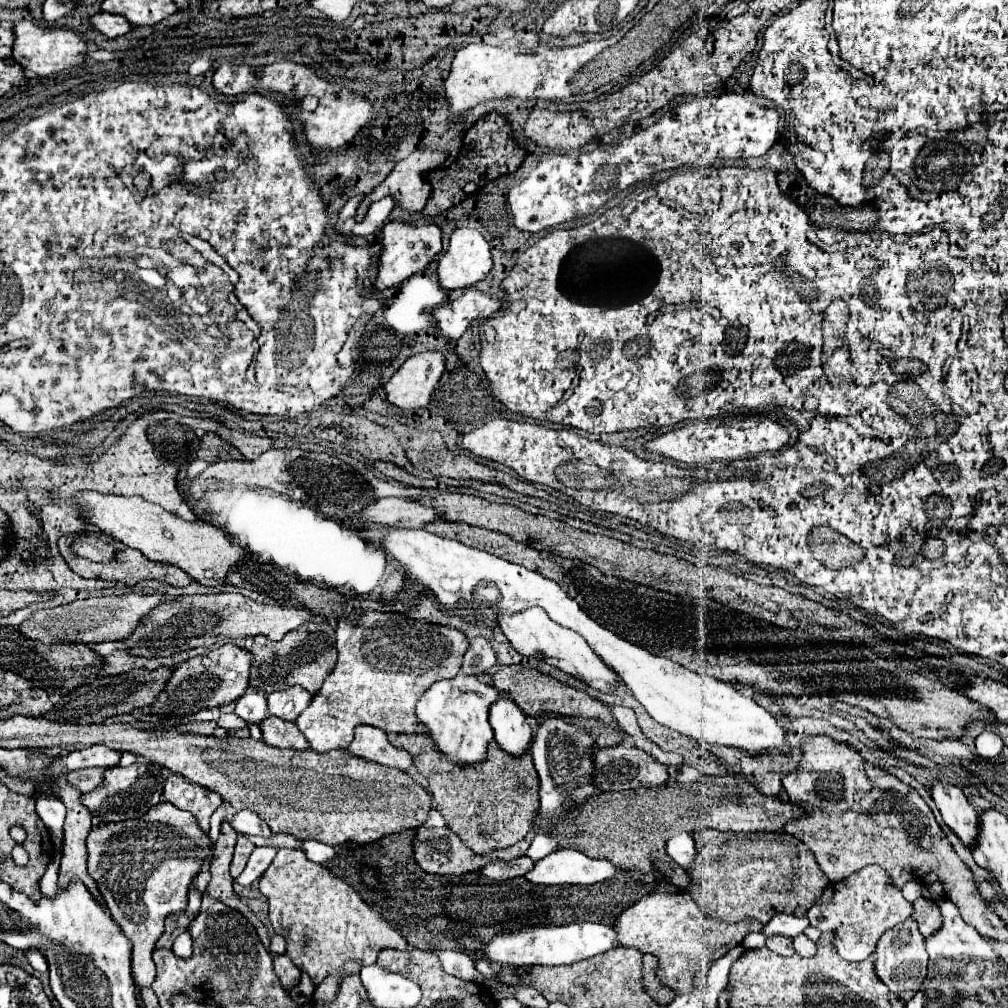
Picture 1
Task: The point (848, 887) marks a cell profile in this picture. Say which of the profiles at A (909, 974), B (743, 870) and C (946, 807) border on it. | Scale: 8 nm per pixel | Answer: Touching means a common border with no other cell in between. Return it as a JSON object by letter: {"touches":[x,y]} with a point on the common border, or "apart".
{"A":{"touches":[886,930]},"B":{"touches":[817,899]},"C":"apart"}

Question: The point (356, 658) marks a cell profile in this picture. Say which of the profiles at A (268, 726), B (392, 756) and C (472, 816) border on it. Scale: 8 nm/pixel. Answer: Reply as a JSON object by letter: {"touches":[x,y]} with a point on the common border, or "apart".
{"A":{"touches":[302,734]},"B":{"touches":[364,724]},"C":{"touches":[406,733]}}

